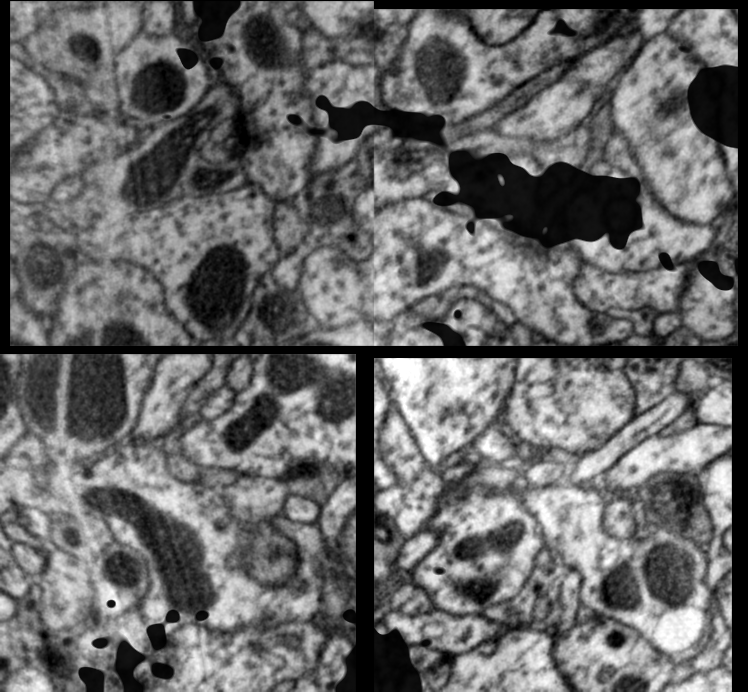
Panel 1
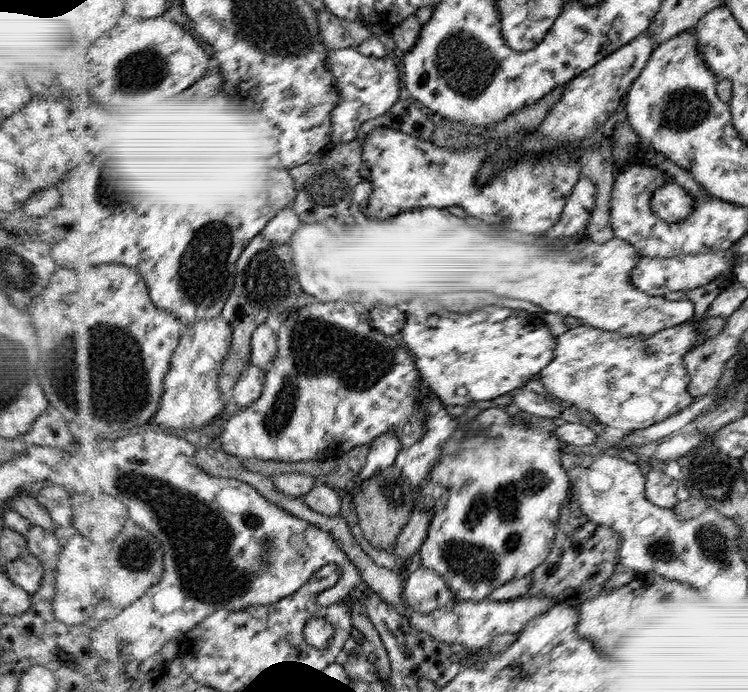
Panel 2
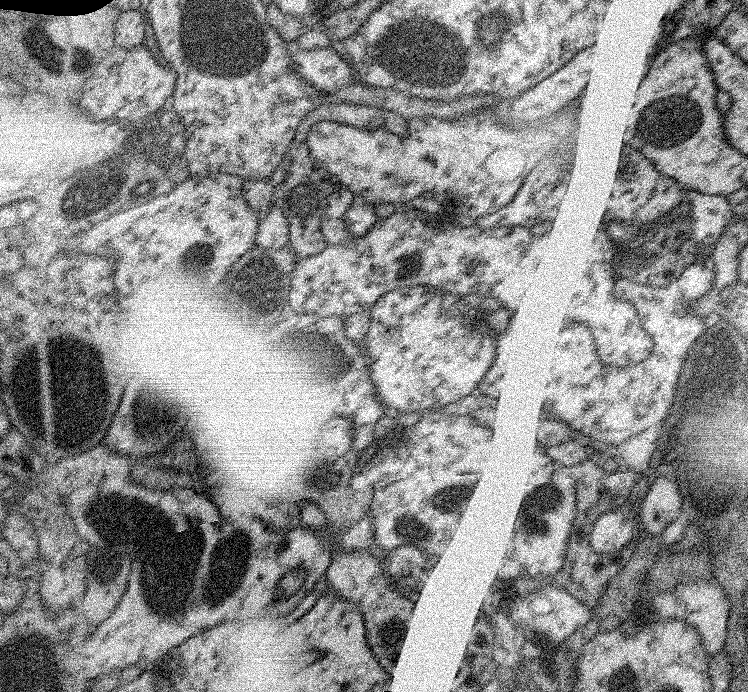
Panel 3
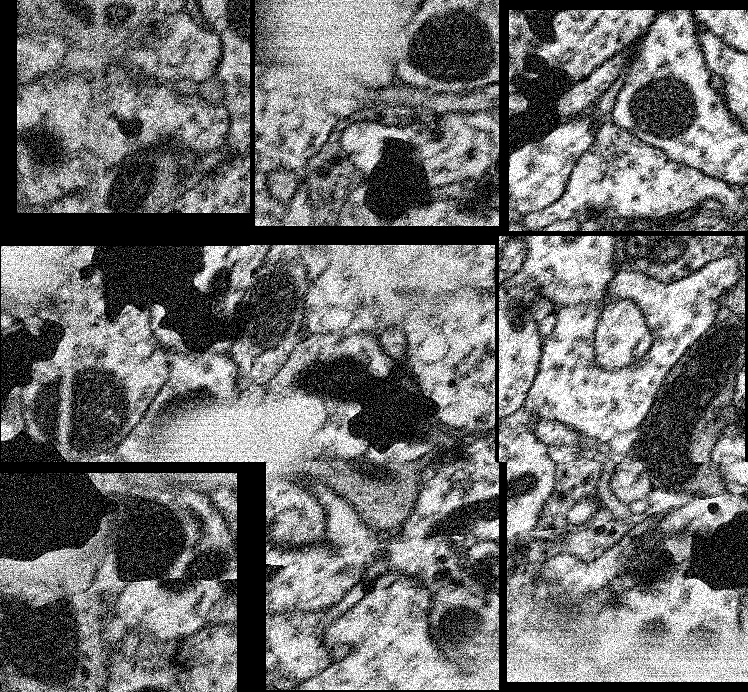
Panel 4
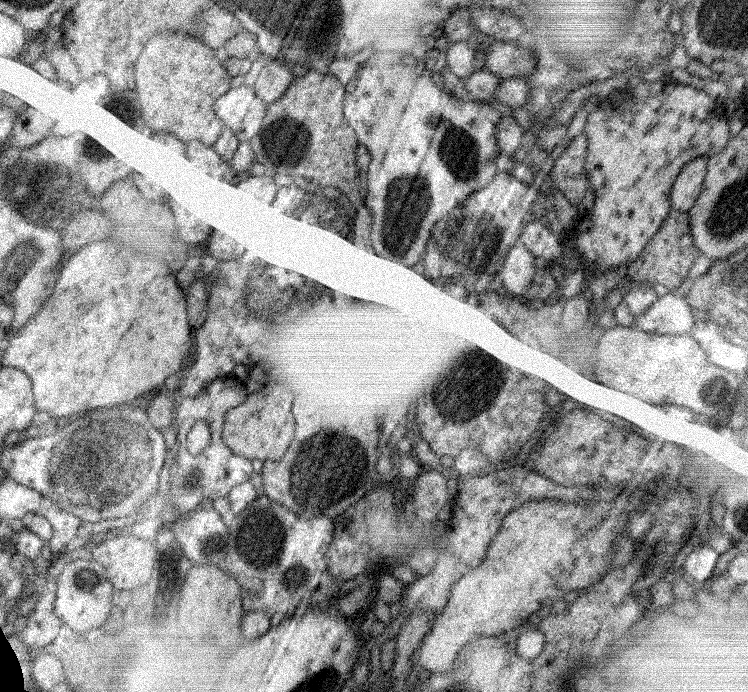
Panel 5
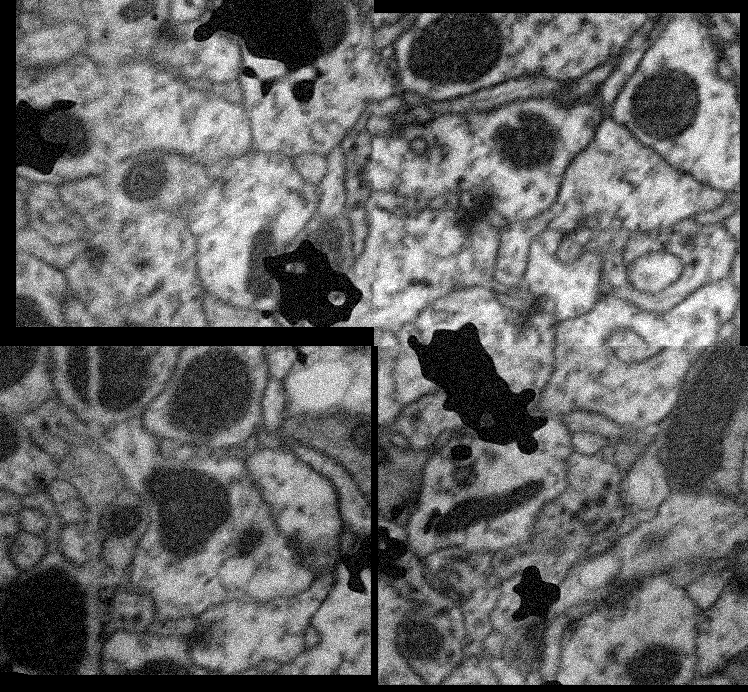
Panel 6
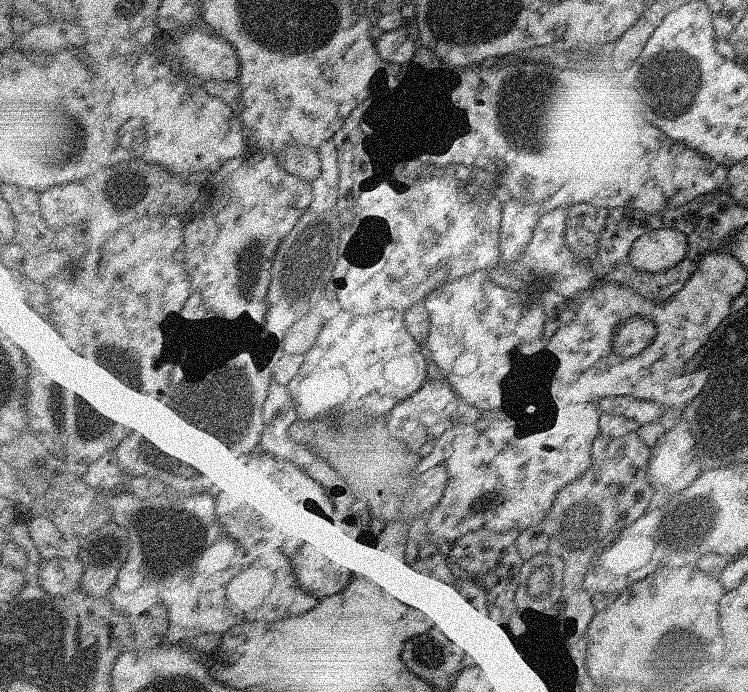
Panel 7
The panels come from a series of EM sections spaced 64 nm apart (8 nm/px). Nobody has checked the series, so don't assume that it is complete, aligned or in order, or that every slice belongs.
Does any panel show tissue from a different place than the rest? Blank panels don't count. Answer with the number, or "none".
5

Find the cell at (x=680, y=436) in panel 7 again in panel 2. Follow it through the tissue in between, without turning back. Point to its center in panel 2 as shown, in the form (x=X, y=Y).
(x=660, y=487)

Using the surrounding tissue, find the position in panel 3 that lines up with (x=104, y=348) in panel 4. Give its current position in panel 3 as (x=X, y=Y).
(x=75, y=319)

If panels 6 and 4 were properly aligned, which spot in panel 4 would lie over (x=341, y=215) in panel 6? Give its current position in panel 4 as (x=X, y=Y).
(x=299, y=250)

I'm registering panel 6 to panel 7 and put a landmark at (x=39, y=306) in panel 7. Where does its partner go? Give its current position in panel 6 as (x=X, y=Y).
(x=61, y=292)

